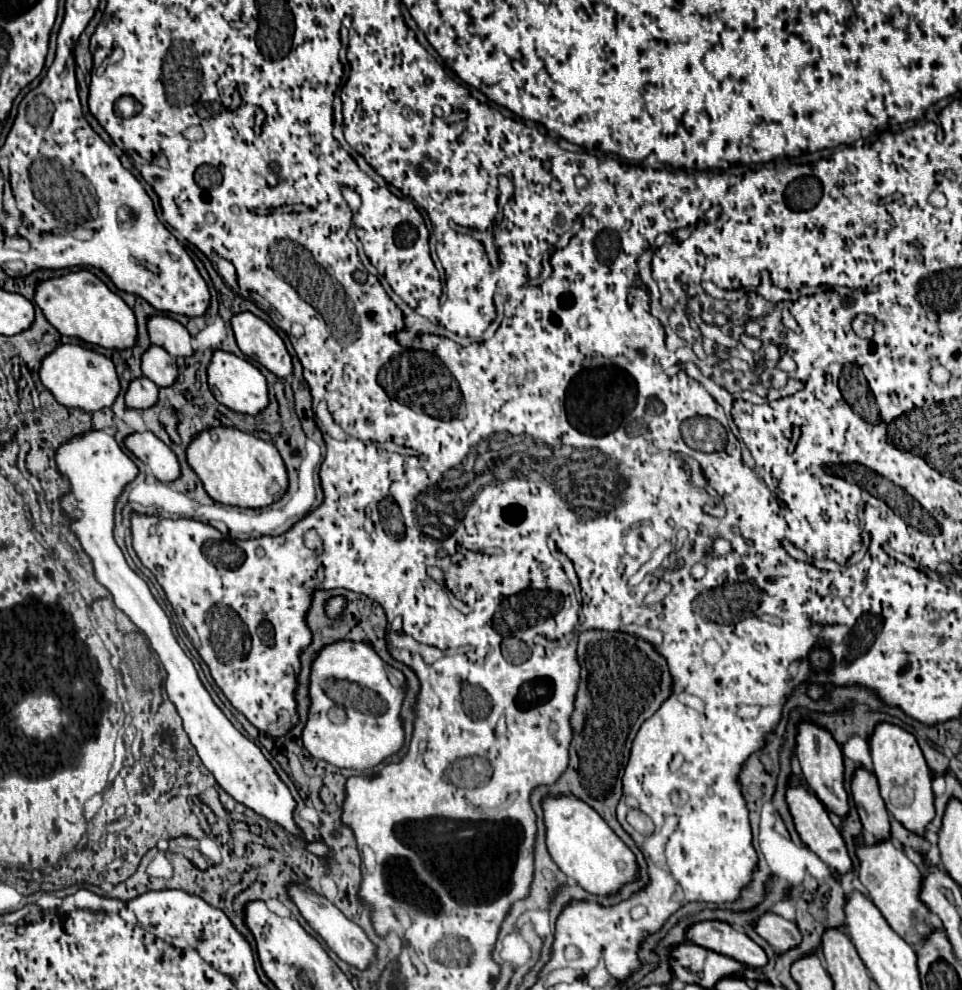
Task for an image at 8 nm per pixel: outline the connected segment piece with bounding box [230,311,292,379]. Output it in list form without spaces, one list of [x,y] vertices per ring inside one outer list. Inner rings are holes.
[[[242,311],[232,315],[230,325],[234,329],[236,343],[246,357],[258,361],[280,379],[292,373],[292,359],[286,345],[266,321],[250,311]]]

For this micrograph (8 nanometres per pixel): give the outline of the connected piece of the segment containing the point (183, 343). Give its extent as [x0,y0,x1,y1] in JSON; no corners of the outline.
[148,315,192,357]

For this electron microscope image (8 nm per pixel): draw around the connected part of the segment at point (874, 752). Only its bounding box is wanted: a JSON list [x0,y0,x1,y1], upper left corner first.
[868,723,934,835]

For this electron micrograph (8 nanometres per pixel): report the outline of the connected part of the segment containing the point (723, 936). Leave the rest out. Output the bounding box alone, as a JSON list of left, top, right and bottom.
[686,921,766,967]

